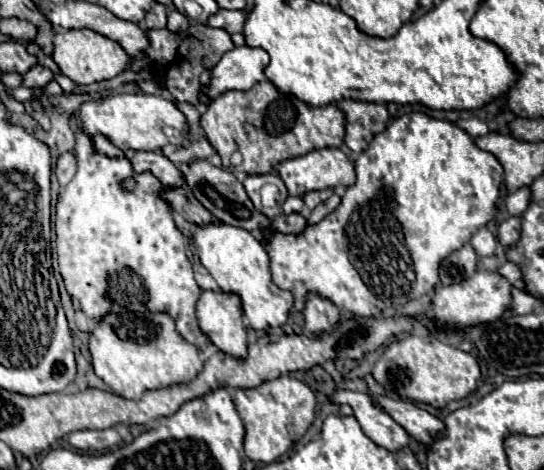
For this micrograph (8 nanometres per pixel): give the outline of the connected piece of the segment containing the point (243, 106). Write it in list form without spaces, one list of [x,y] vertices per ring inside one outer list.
[[[261,81],[251,91],[227,91],[213,99],[201,117],[201,127],[221,155],[223,167],[229,167],[233,151],[241,151],[243,165],[239,169],[247,175],[261,175],[291,157],[301,157],[323,147],[341,147],[345,115],[337,105],[313,107],[293,95],[281,93],[271,81]]]

